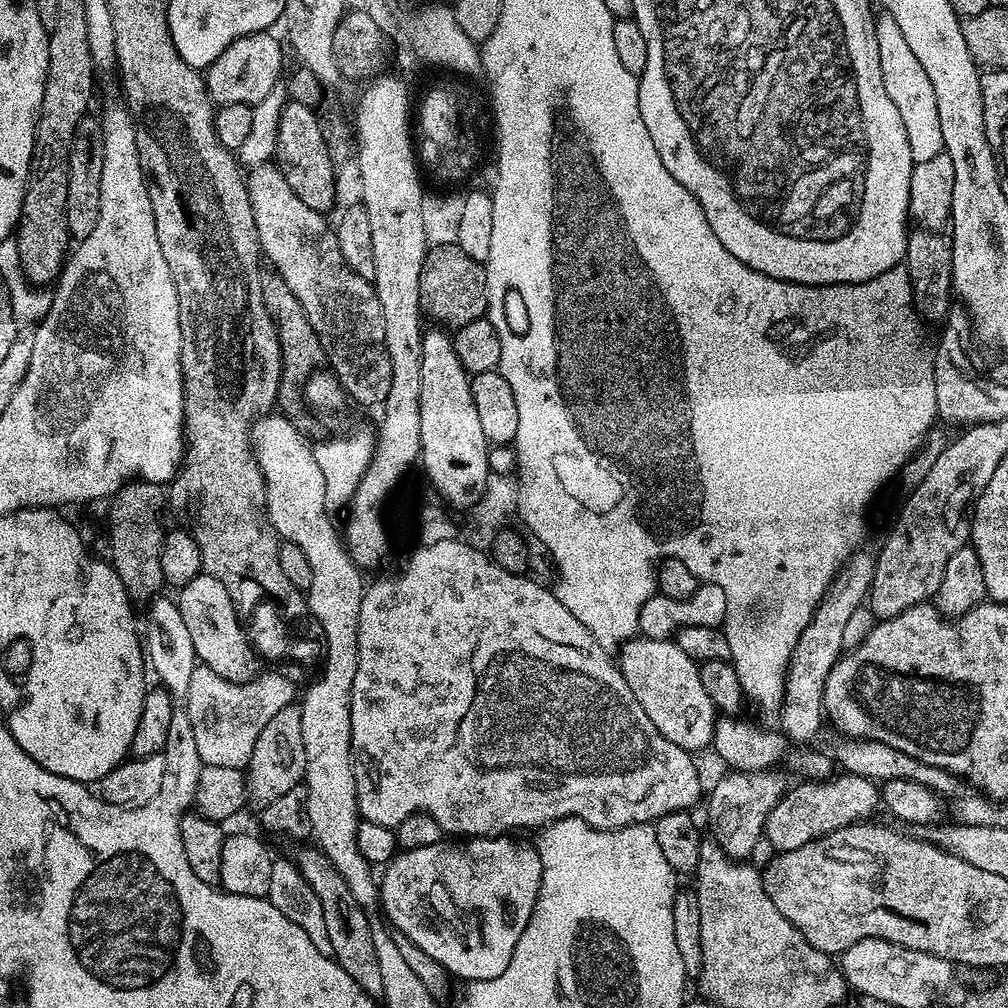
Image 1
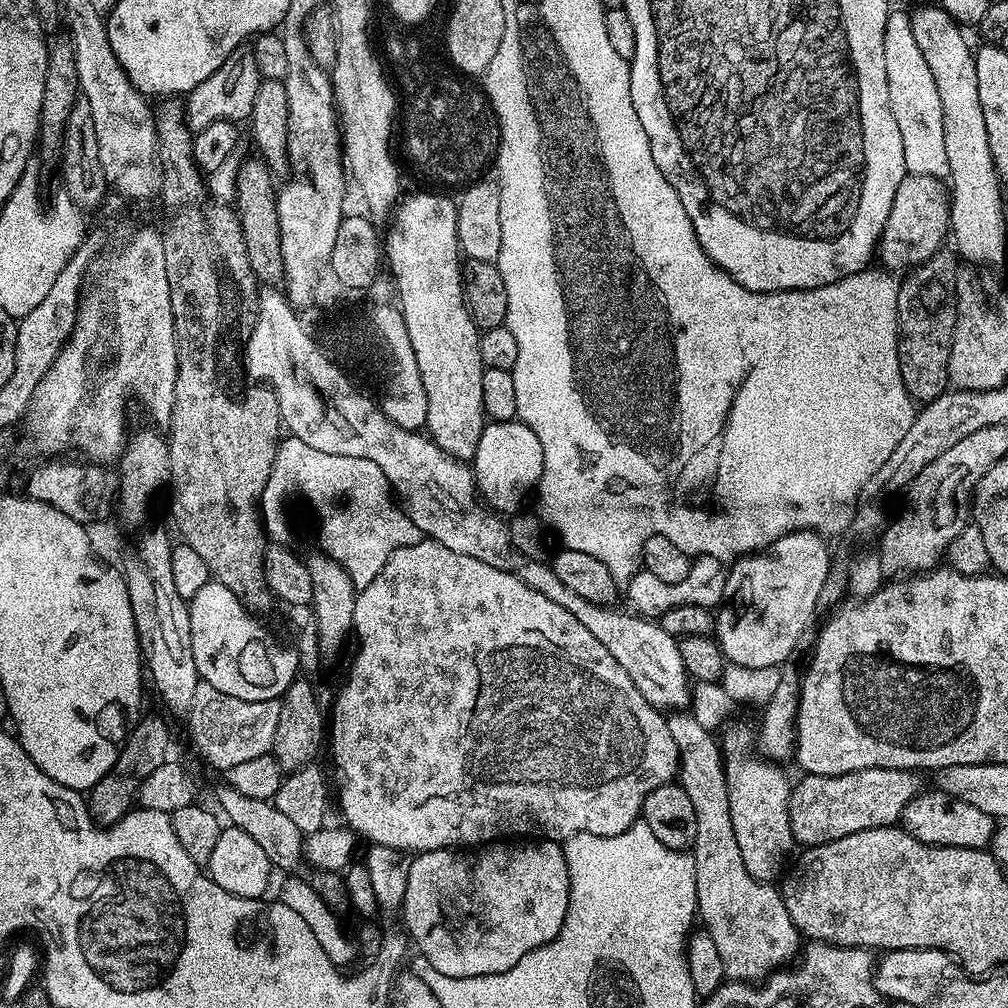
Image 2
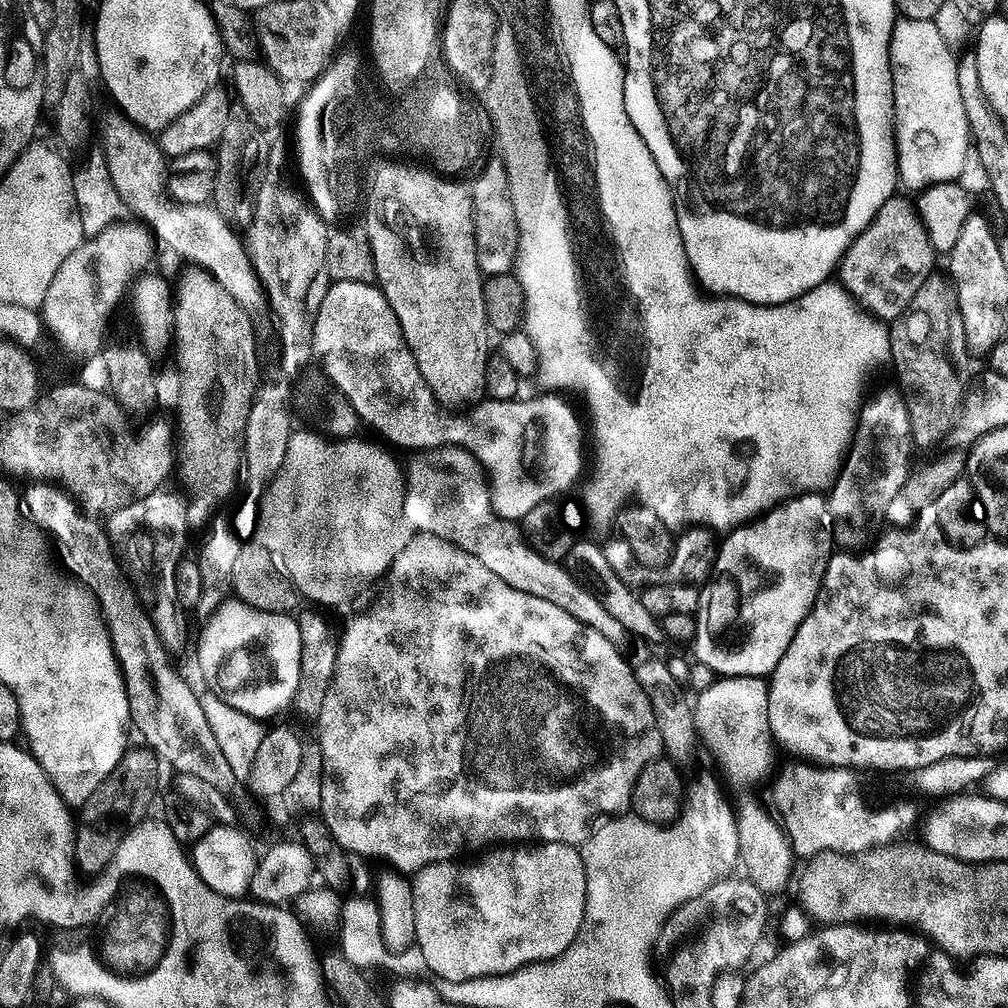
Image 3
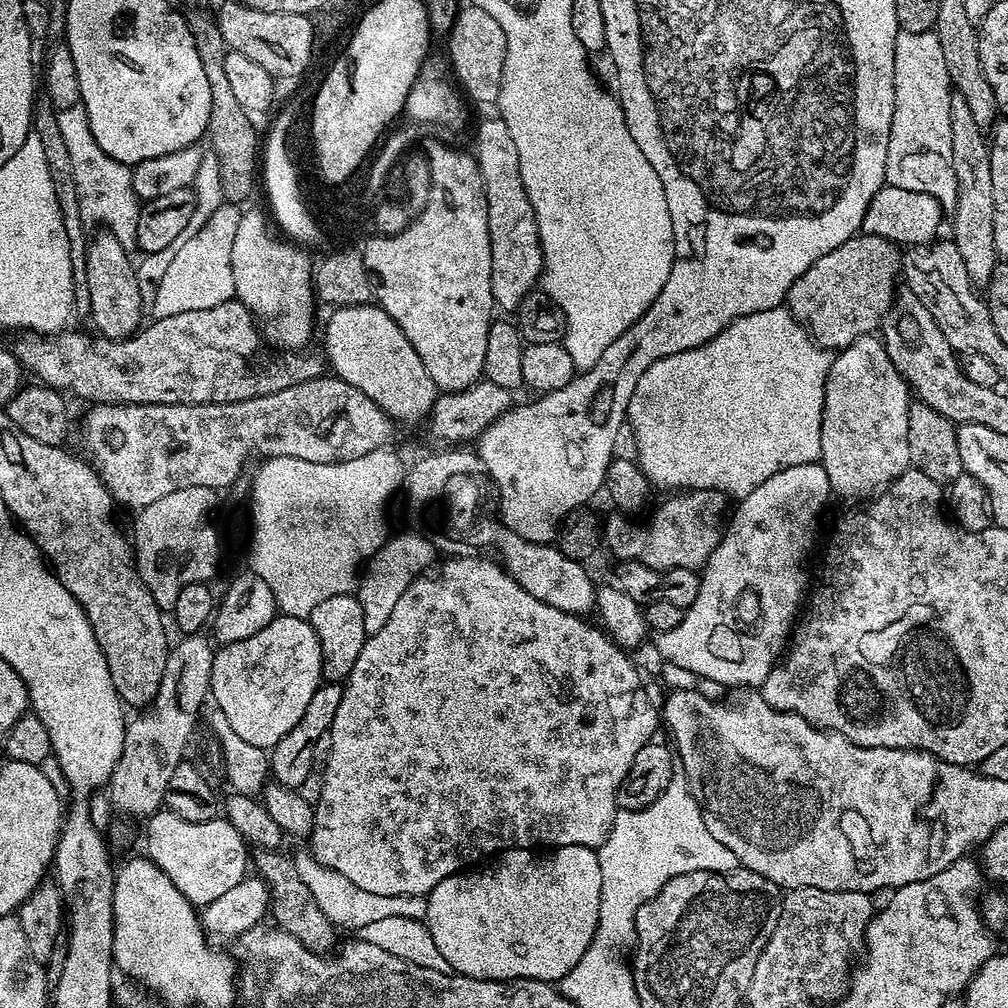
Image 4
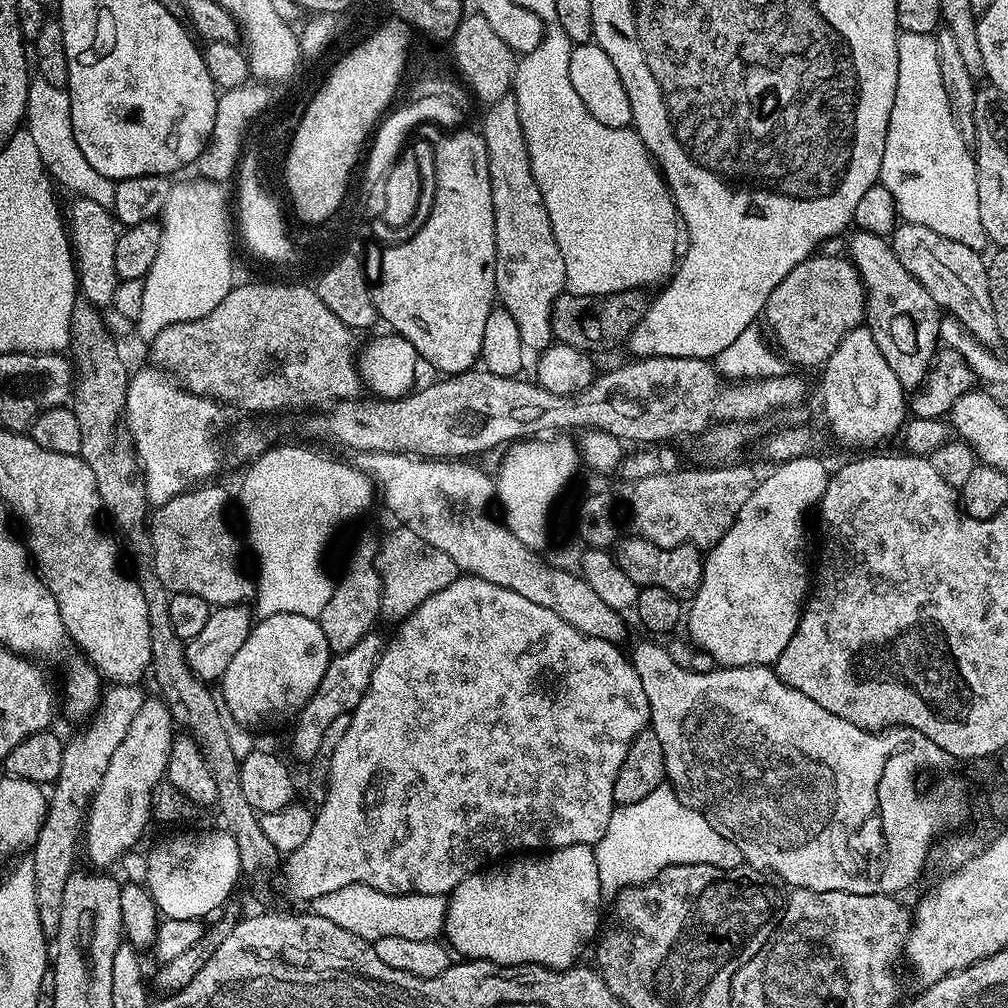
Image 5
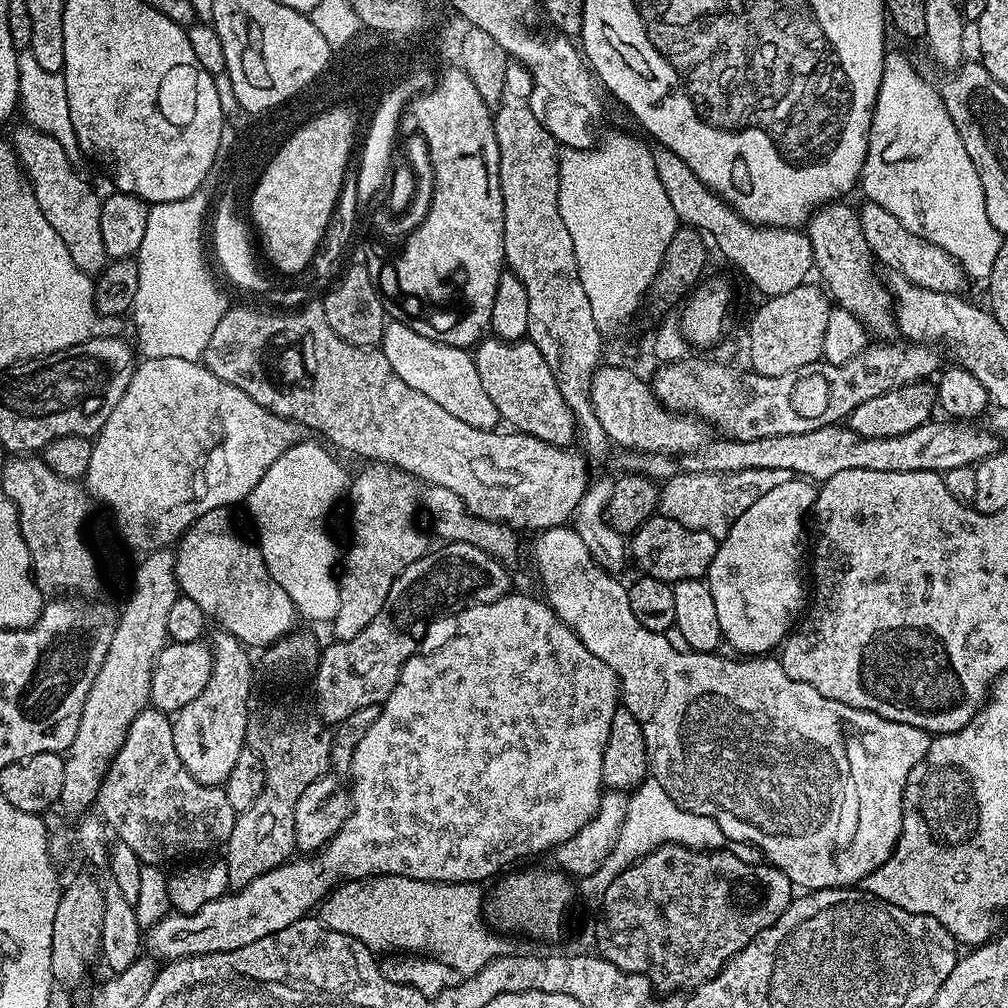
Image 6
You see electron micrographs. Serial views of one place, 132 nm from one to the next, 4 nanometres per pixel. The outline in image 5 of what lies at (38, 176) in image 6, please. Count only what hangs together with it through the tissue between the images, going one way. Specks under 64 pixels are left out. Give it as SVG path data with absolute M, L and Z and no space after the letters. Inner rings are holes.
M85 196L73 201L73 204L66 208L66 224L70 229L78 292L83 299L89 300L97 308L104 310L113 303L115 292L121 283L118 270L114 268L114 246L118 225L111 211L98 206L98 202L90 202L90 198Z

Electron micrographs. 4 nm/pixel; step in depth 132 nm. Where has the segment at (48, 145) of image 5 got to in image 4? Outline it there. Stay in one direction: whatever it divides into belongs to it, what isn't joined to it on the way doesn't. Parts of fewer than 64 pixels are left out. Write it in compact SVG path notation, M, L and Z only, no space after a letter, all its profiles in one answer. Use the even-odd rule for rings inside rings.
M83 104L59 109L56 124L60 127L60 140L64 143L64 152L68 155L68 168L72 171L72 184L76 187L76 204L80 212L92 224L100 224L103 231L114 234L118 242L126 249L136 248L138 218L142 201L134 194L132 168L127 164L110 158L94 142L90 122Z

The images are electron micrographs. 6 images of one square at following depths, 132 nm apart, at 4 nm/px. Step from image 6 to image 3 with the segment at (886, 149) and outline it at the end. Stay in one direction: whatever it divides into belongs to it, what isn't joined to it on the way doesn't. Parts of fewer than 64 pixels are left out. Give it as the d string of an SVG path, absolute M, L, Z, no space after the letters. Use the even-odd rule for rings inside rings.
M912 18L897 19L892 28L890 42L890 70L894 86L894 131L896 134L896 170L901 185L923 190L932 184L959 181L964 172L964 163L970 160L970 139L958 90L957 53L948 49L944 36L935 19L914 21Z

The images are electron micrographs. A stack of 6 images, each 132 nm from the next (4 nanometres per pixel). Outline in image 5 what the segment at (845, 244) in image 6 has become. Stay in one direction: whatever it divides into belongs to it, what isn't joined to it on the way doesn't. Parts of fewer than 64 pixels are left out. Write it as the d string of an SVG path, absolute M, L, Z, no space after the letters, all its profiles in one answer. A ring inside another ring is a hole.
M857 229L854 232L854 236L852 238L849 237L848 240L848 256L849 259L852 260L853 264L856 265L856 268L859 270L860 277L863 280L864 290L865 290L865 327L868 328L869 332L872 334L872 338L878 345L878 349L880 349L880 353L888 362L894 374L896 374L898 380L900 380L900 384L907 391L915 391L920 387L920 384L924 381L925 377L928 374L929 369L931 368L932 361L935 359L935 355L939 349L939 337L940 337L940 322L942 319L942 310L937 306L937 303L934 302L934 298L930 297L930 292L926 290L924 286L908 270L906 270L905 266L900 262L896 255L894 255L891 243L880 235L876 235L874 233L869 233L867 231L862 231Z

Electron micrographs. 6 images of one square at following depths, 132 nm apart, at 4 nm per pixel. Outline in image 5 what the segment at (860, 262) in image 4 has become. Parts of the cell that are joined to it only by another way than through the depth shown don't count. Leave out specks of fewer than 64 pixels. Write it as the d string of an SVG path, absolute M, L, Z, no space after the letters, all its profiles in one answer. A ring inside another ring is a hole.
M813 254L774 286L762 316L765 321L768 319L768 328L785 361L812 368L815 364L823 366L842 338L865 323L864 305L863 280L852 260L844 254L836 257Z

